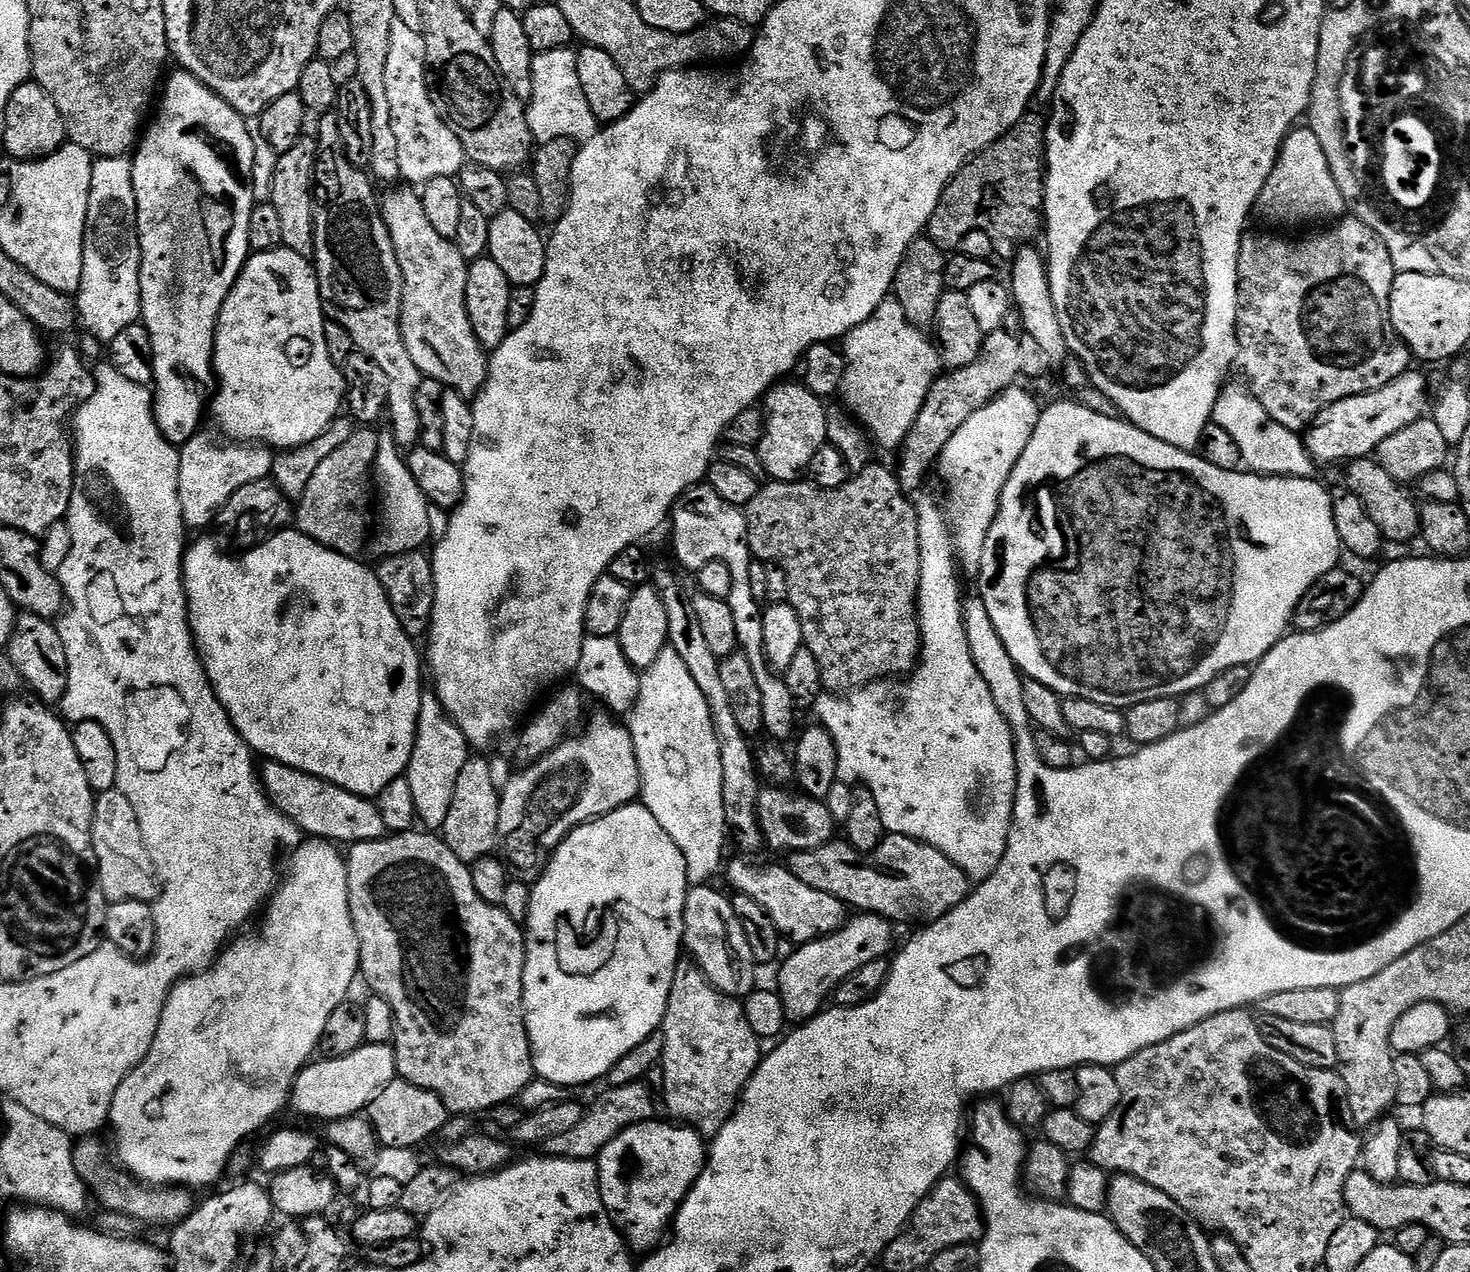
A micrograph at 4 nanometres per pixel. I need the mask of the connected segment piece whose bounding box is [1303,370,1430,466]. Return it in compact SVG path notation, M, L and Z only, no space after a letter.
M1406 370L1401 376L1394 378L1386 386L1382 386L1378 390L1358 394L1350 398L1342 398L1338 402L1334 402L1326 410L1322 410L1322 414L1318 414L1315 420L1308 425L1303 442L1307 446L1312 459L1320 466L1340 463L1343 465L1345 462L1363 460L1371 457L1375 453L1376 447L1382 442L1386 442L1386 438L1390 438L1390 434L1398 434L1398 430L1406 430L1406 426L1425 419L1427 412L1424 411L1427 408L1429 411L1430 396L1428 400L1427 378L1420 372Z

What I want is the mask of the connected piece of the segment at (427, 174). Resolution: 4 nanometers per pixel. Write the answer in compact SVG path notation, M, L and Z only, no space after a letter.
M395 20L390 30L384 63L386 90L390 98L390 118L394 122L394 134L398 137L400 175L412 186L422 186L430 182L430 178L455 177L466 163L462 142L440 117L428 93L427 63L423 35L410 30L406 22Z

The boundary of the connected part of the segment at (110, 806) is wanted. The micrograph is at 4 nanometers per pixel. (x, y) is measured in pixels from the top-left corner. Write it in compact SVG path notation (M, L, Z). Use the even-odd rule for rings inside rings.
M114 787L96 796L92 819L92 845L98 866L98 878L102 894L108 904L127 900L155 902L160 897L160 875L144 845L142 830L138 826L138 814L130 806L130 798Z

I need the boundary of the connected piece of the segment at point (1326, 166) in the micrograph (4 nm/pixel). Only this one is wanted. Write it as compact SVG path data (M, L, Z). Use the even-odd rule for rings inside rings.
M1293 127L1280 148L1280 156L1276 159L1274 170L1270 170L1270 178L1266 178L1266 186L1262 186L1262 194L1256 199L1255 211L1261 212L1266 219L1273 220L1276 224L1312 224L1315 220L1335 221L1345 215L1344 208L1346 201L1342 198L1342 190L1338 190L1338 182L1334 182L1334 174L1330 174L1330 162L1326 162L1322 142L1318 142L1312 128Z

